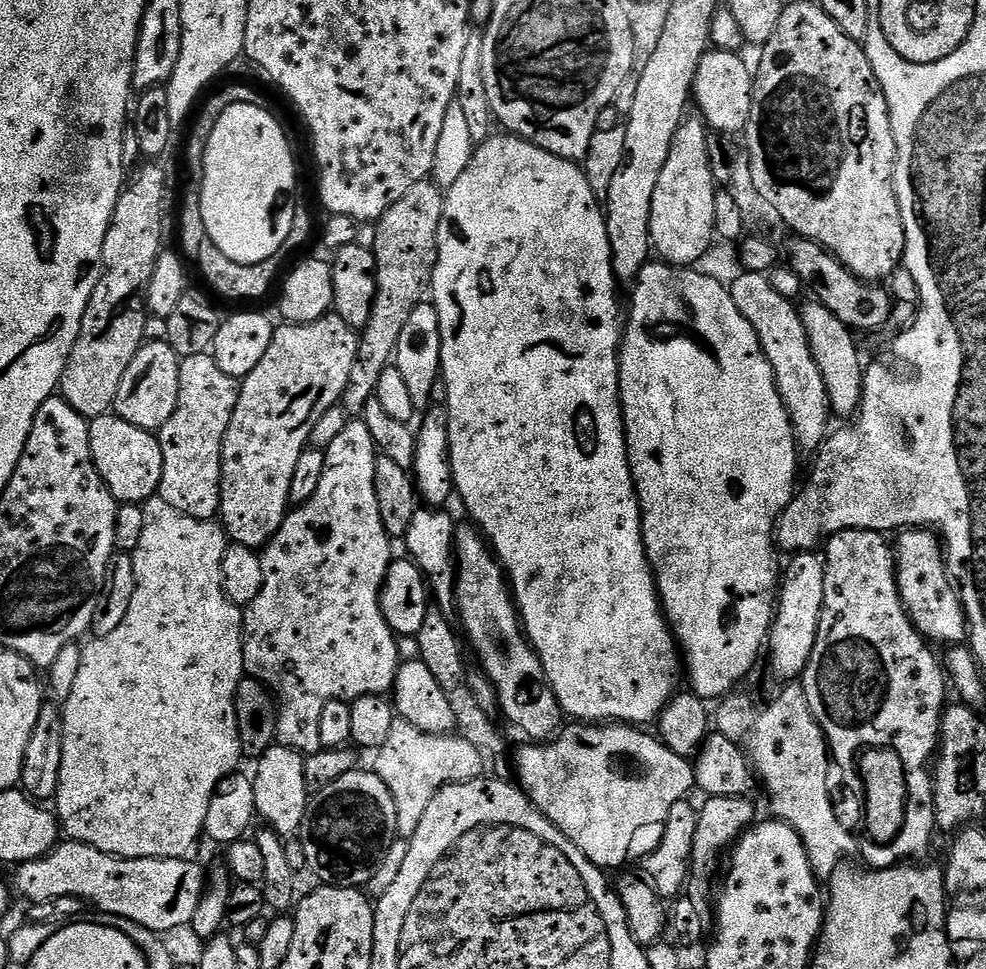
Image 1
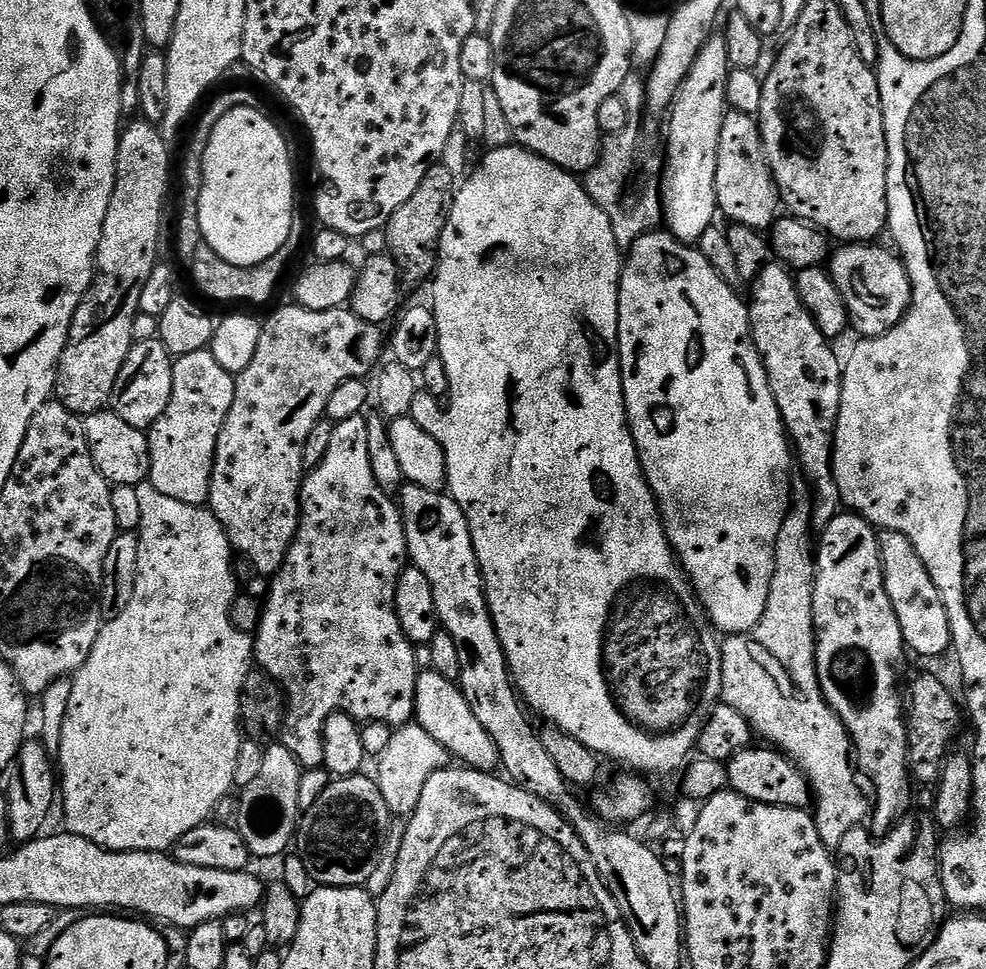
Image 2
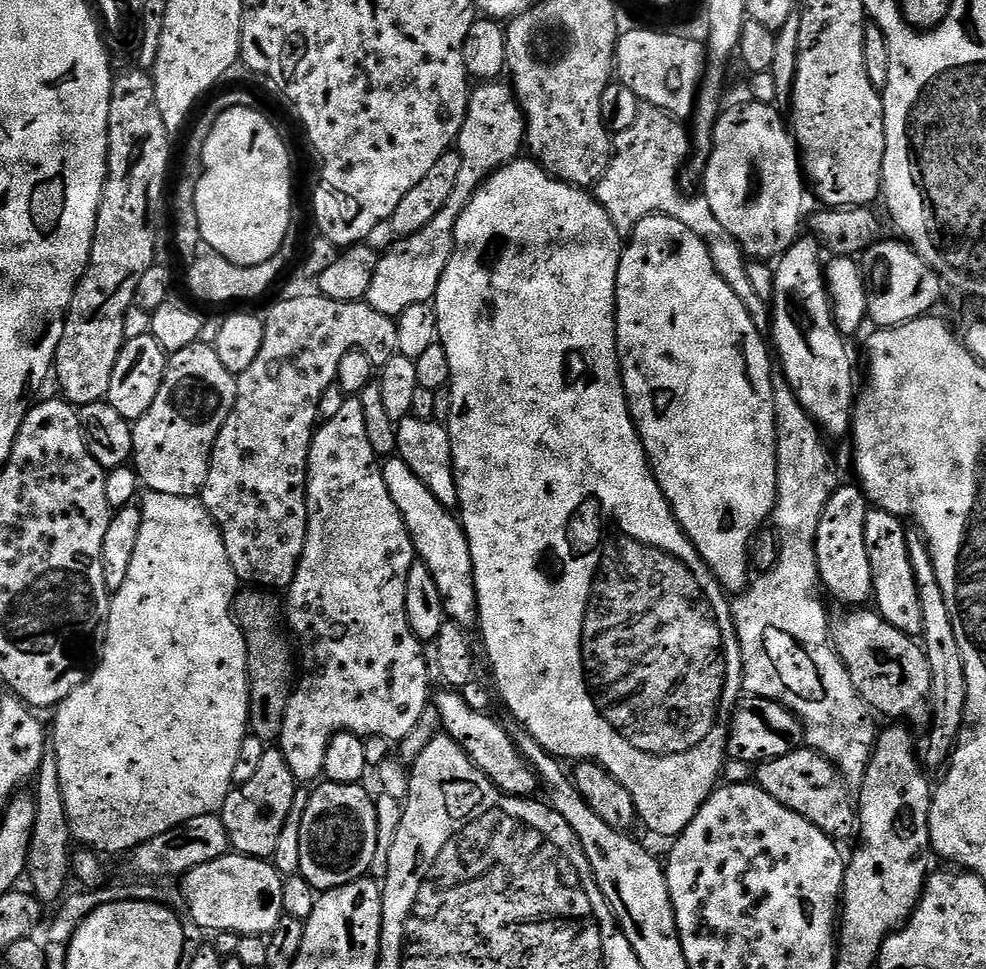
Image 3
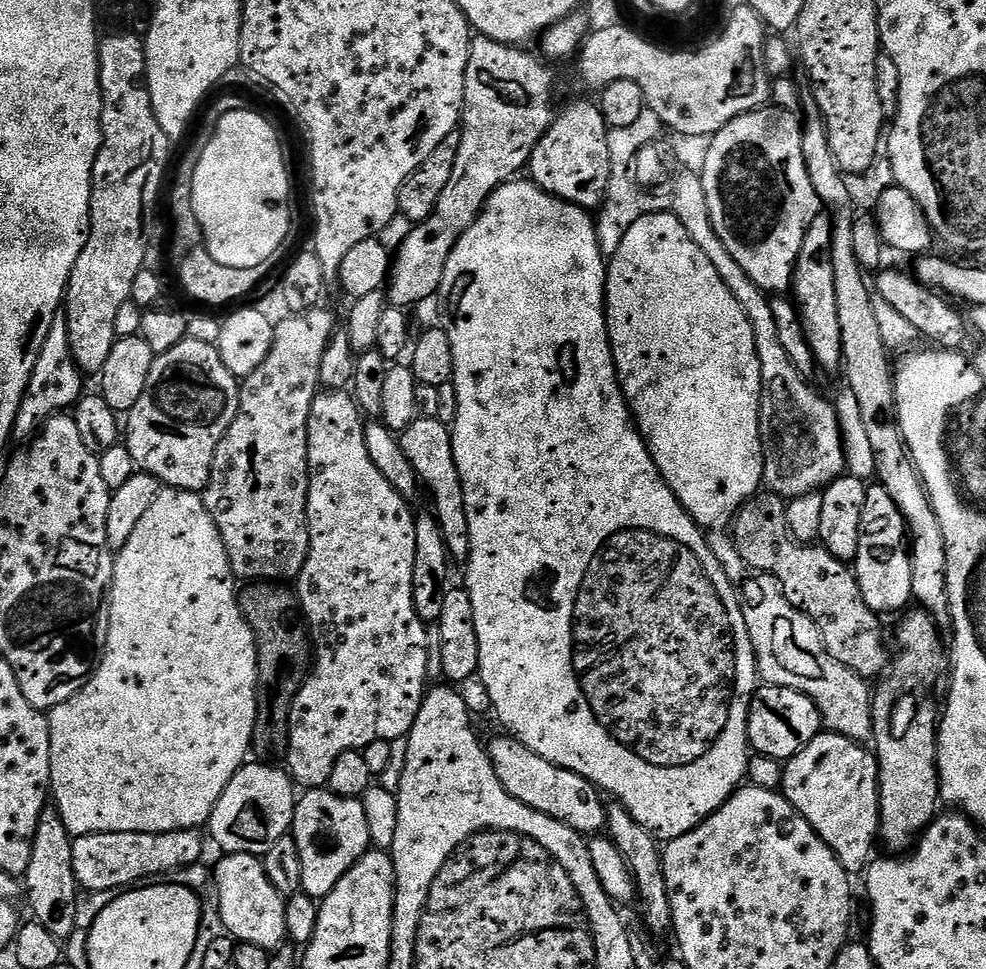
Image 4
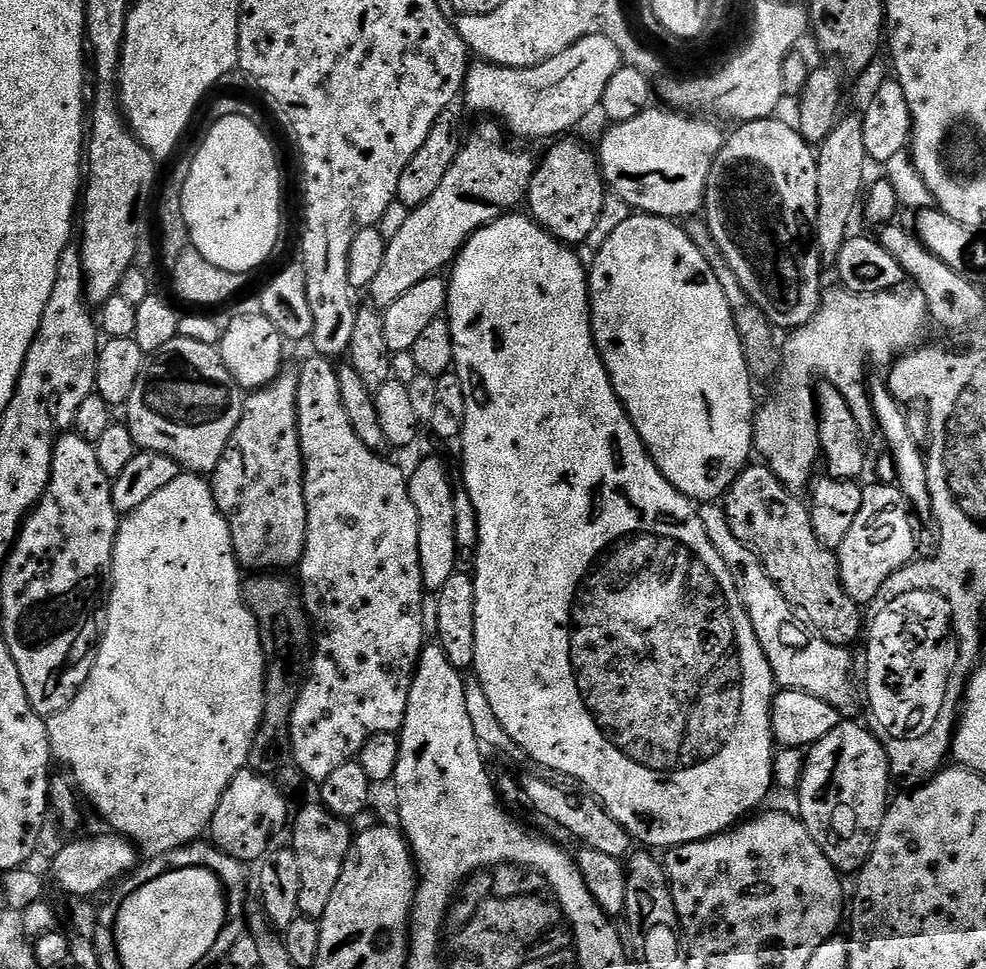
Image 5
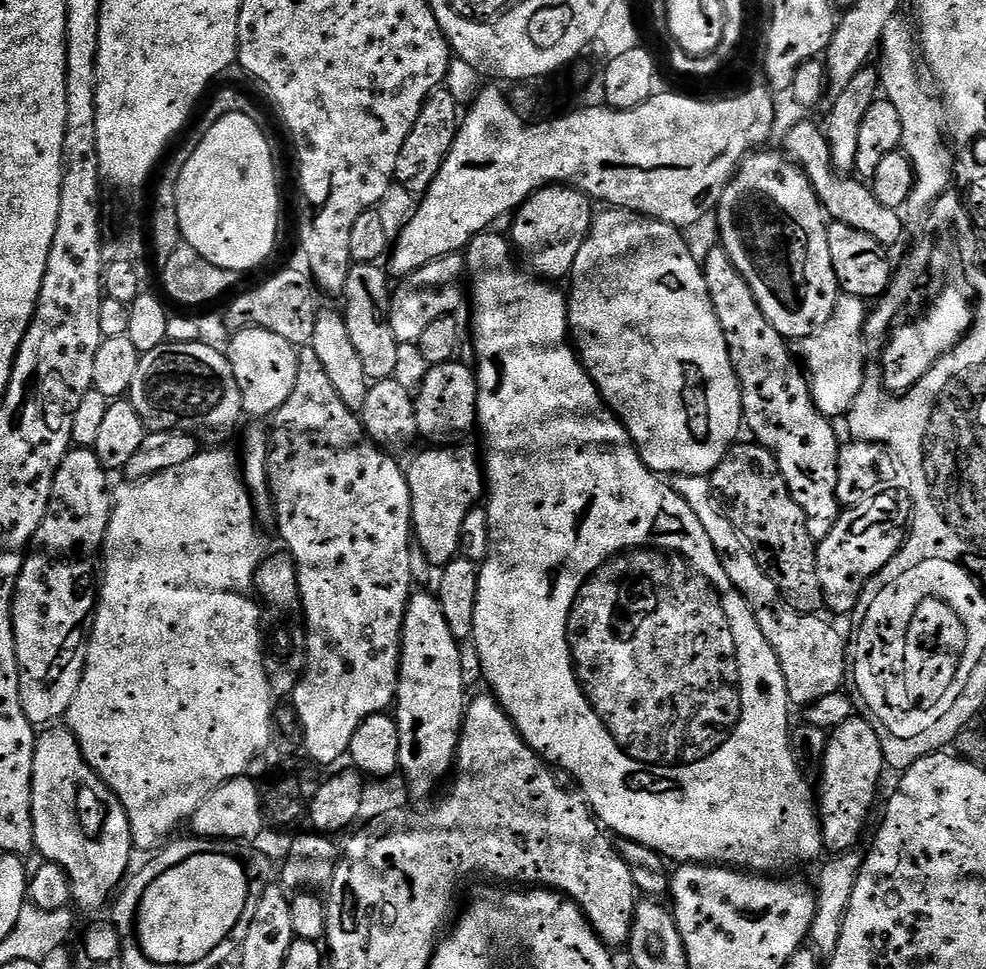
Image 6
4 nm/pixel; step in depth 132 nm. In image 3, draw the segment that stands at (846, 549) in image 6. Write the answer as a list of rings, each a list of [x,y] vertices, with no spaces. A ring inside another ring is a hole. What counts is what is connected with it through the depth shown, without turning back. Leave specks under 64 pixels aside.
[[[873,507],[866,514],[866,554],[870,554],[870,566],[874,586],[872,600],[875,611],[890,626],[916,638],[924,631],[922,602],[918,602],[918,582],[914,582],[914,566],[910,566],[908,532],[905,521],[886,510]]]

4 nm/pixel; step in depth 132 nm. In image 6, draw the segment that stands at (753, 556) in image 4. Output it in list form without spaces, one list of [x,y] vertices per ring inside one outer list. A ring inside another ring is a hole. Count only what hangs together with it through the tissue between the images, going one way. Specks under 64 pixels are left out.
[[[755,442],[744,443],[737,443],[732,451],[726,454],[726,458],[722,458],[719,466],[713,470],[710,477],[712,491],[716,493],[717,501],[724,515],[750,545],[757,562],[762,566],[765,574],[772,579],[774,586],[778,586],[778,590],[789,608],[805,614],[819,613],[825,607],[825,603],[822,582],[818,582],[818,570],[816,569],[817,541],[812,540],[810,530],[806,530],[806,514],[802,514],[802,506],[798,506],[798,502],[794,502],[794,498],[786,486],[786,478],[782,478],[782,470],[778,466],[775,456]]]

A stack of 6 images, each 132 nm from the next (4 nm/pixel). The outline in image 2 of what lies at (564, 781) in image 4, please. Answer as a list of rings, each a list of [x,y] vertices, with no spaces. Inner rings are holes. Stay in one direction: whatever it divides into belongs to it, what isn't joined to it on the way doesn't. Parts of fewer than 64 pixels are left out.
[[[431,670],[421,671],[416,678],[416,714],[414,720],[415,723],[422,726],[422,730],[426,730],[426,734],[430,734],[430,738],[434,738],[434,742],[446,746],[449,757],[456,759],[457,756],[460,759],[457,761],[461,765],[476,768],[479,772],[495,773],[497,771],[500,762],[498,750],[494,746],[490,734],[486,734],[486,730],[480,725],[478,718],[474,718],[474,710],[470,710],[470,702],[466,702],[457,681],[442,678],[442,674]]]

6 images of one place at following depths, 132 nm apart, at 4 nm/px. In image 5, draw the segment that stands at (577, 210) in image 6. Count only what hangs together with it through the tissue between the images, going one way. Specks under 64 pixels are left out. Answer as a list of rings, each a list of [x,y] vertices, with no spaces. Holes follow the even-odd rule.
[[[572,138],[557,139],[551,145],[553,148],[539,157],[536,173],[528,184],[526,205],[532,219],[551,236],[563,244],[580,246],[598,223],[598,214],[602,214],[606,185],[597,153],[593,149],[591,152],[580,140],[568,139]]]

